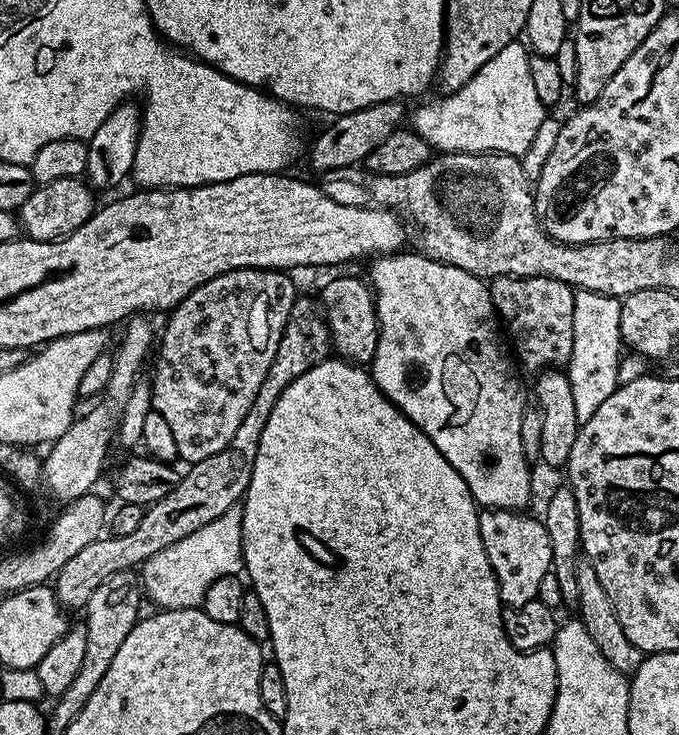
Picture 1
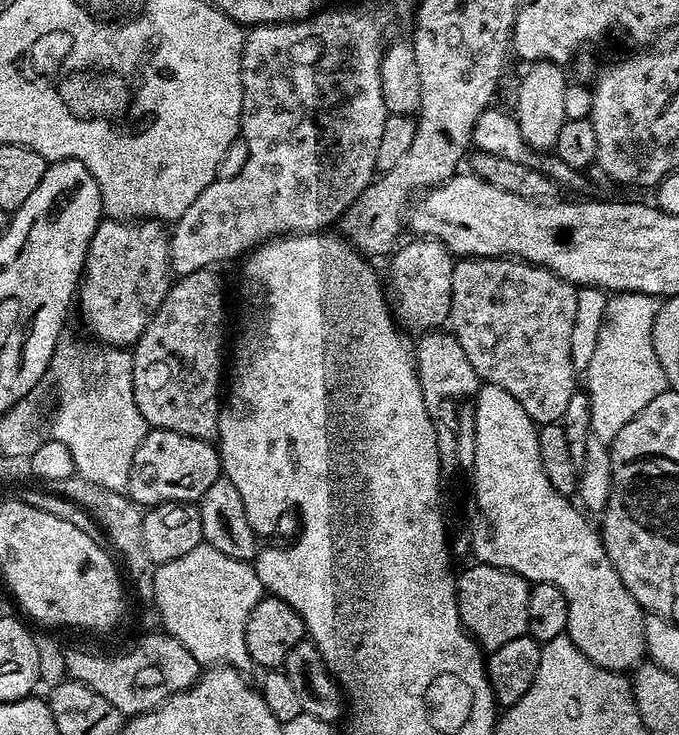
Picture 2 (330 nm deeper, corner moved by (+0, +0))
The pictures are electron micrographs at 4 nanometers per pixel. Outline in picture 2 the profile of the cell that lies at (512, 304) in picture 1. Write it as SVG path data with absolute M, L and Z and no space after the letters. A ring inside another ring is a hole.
M469 256L456 260L454 294L450 294L448 324L459 340L470 366L484 384L502 386L506 394L514 394L537 425L560 422L566 413L570 396L578 391L578 369L572 365L570 334L574 330L574 314L578 311L577 285L563 280L548 268L527 264L507 256Z

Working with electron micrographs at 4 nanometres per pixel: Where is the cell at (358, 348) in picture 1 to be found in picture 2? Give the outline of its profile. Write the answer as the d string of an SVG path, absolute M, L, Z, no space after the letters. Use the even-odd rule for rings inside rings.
M412 238L409 244L401 243L397 247L387 264L386 299L397 325L405 333L416 332L415 334L423 334L447 325L450 294L454 294L456 265L451 250L440 240Z

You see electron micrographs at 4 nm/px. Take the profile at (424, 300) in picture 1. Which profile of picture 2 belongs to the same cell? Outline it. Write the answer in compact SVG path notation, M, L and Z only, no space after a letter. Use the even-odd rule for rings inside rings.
M484 384L476 396L474 486L476 487L476 518L470 525L471 555L479 563L517 572L530 582L558 586L558 590L562 590L562 594L566 594L566 606L568 607L568 631L566 635L574 642L574 646L578 650L582 650L582 654L586 654L586 658L590 658L590 662L594 662L600 668L621 674L635 669L636 665L641 663L646 656L644 647L644 617L646 613L643 608L638 606L638 602L634 602L630 590L626 590L626 586L622 586L622 578L618 578L618 570L614 570L614 566L604 549L604 543L600 541L600 533L594 527L593 521L591 524L588 521L591 519L569 497L558 494L558 490L554 490L554 486L550 486L550 478L546 478L546 470L542 470L542 458L538 454L538 425L536 421L530 418L530 414L526 414L526 410L522 410L518 398L514 398L514 394L506 394L506 390L502 390L502 386Z

